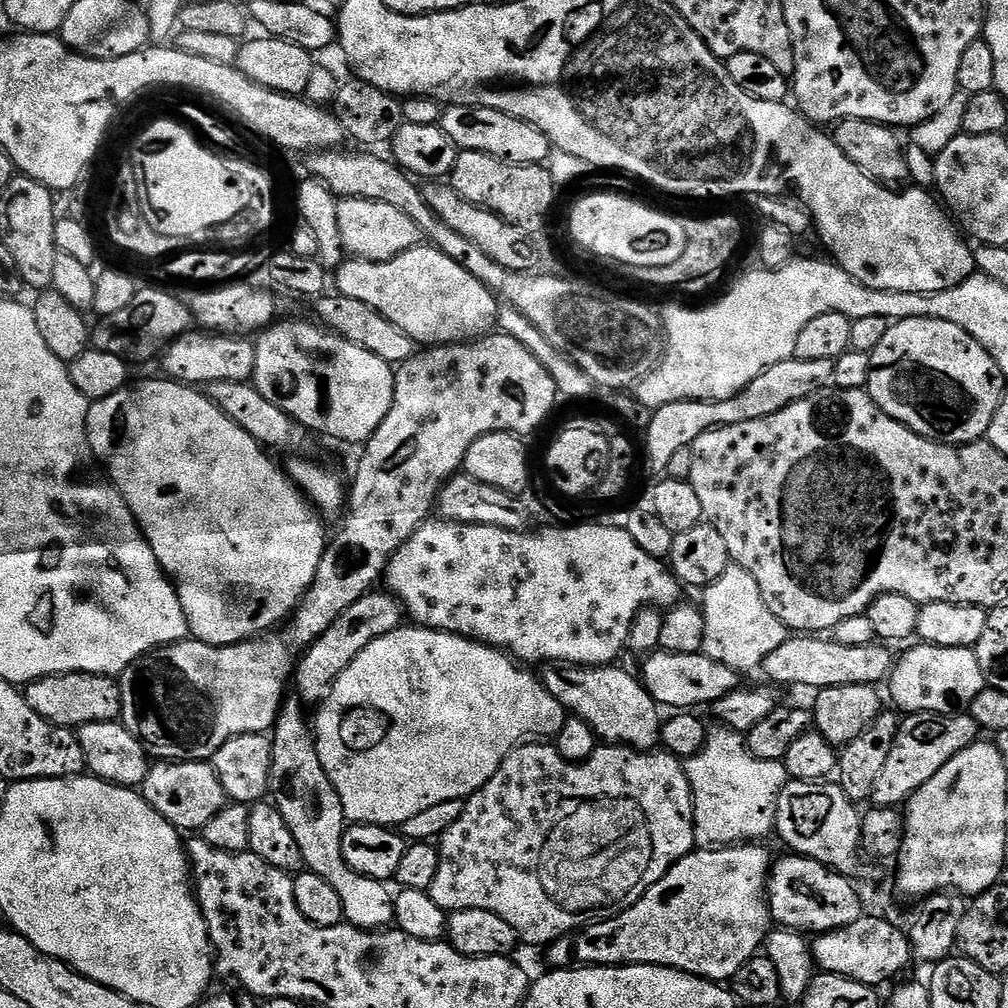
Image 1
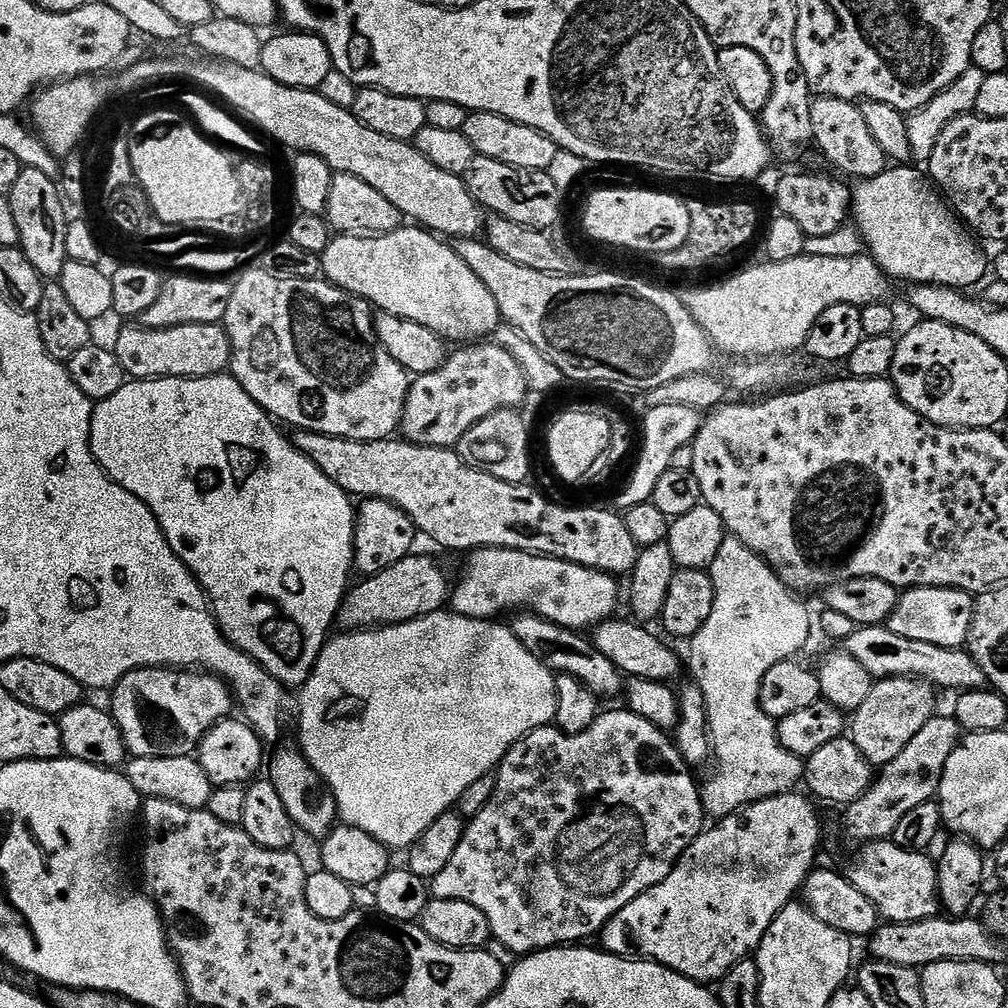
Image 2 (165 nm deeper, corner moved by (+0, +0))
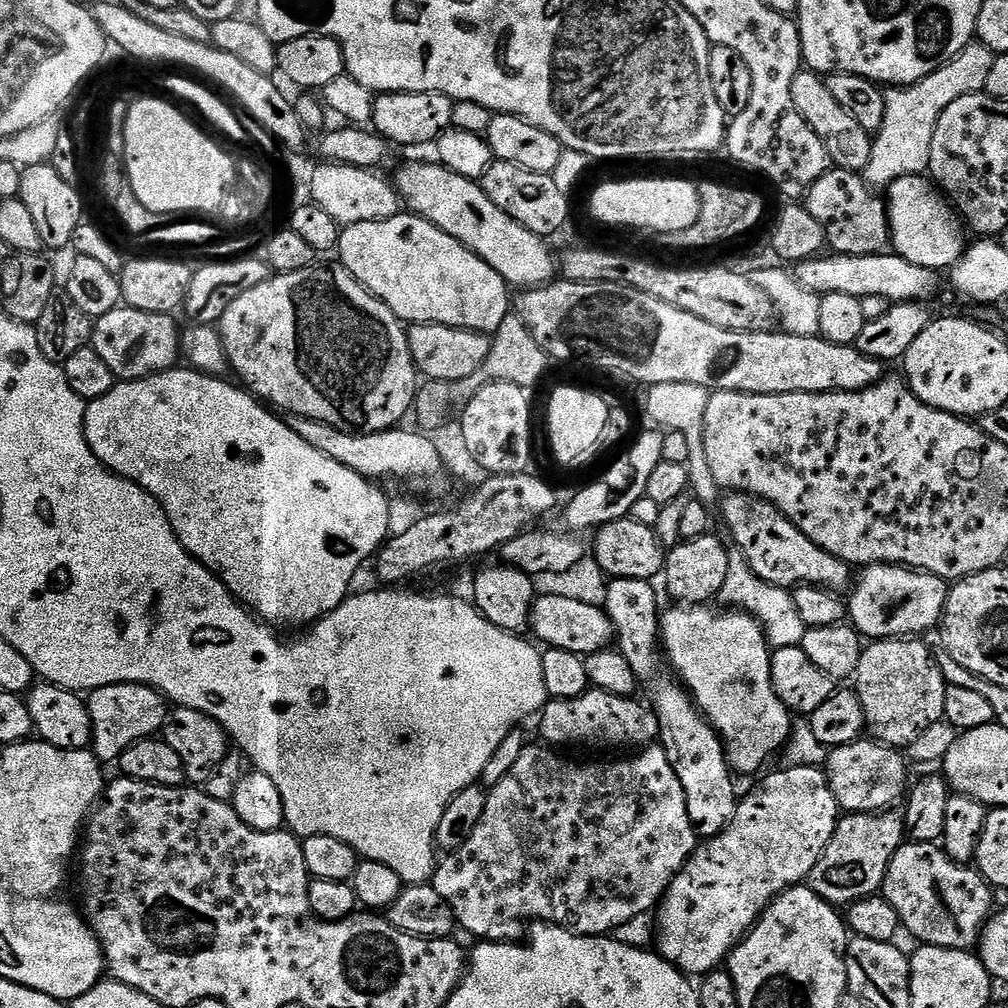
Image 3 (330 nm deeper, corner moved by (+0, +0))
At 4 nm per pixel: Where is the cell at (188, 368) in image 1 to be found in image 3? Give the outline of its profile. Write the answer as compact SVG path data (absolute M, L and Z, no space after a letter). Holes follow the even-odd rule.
M119 306L94 320L90 347L110 366L117 381L149 379L155 373L177 367L181 359L182 328L176 325L176 318L166 312Z

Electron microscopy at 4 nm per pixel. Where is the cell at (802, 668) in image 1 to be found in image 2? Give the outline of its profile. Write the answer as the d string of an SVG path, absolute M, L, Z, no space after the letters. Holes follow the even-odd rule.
M869 624L857 626L850 638L842 641L843 651L849 652L876 680L885 680L891 676L913 676L916 680L926 680L933 688L956 688L960 692L973 692L976 688L988 688L986 674L974 662L971 652L964 648L933 646L931 642L914 642L910 638L901 638L887 626Z

